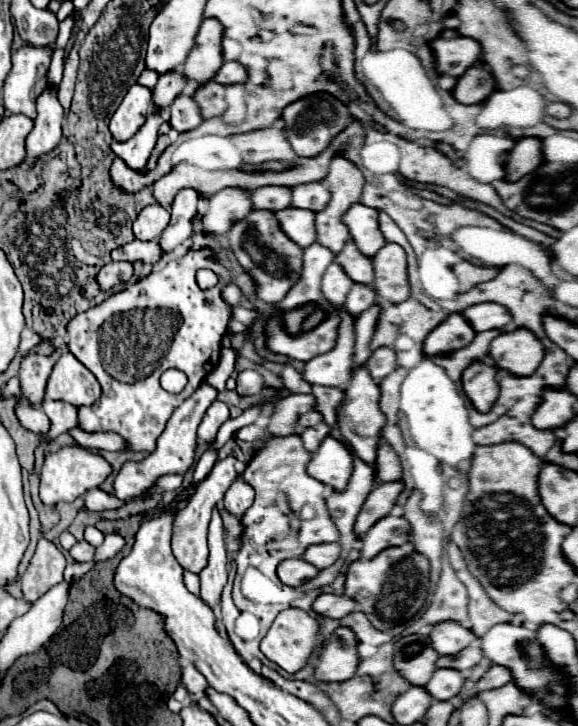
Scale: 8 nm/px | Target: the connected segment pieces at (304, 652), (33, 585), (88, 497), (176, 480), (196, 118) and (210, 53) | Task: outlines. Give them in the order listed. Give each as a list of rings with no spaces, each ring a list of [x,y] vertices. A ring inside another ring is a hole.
[[[300,608],[284,610],[276,616],[272,628],[262,638],[260,650],[286,672],[298,672],[306,666],[318,636],[318,622]]]
[[[40,538],[36,552],[30,560],[30,566],[22,576],[24,600],[34,602],[52,586],[60,584],[64,580],[64,568],[66,568],[66,558],[62,556],[62,552],[46,538]]]
[[[92,488],[90,492],[84,494],[84,504],[86,504],[88,510],[100,512],[100,510],[108,510],[108,508],[118,508],[124,502],[118,500],[114,494],[106,494],[100,488]]]
[[[166,475],[158,478],[152,486],[150,493],[163,493],[169,490],[177,490],[181,487],[183,482],[183,476],[180,475]]]
[[[178,96],[178,100],[174,100],[174,104],[170,106],[168,124],[176,132],[188,132],[188,130],[194,130],[196,126],[200,126],[200,122],[202,122],[202,116],[198,112],[198,104],[194,104],[194,98]]]
[[[208,18],[202,22],[196,34],[196,44],[190,50],[180,72],[186,80],[194,80],[202,86],[214,78],[222,64],[222,24]]]

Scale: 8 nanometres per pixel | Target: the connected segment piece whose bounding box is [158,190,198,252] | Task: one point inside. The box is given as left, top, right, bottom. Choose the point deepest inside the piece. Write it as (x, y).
(181, 227)

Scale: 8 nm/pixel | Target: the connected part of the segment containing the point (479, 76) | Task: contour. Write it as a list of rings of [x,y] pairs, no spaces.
[[[476,64],[476,66],[468,68],[456,80],[452,96],[460,104],[482,104],[482,100],[486,100],[486,96],[490,96],[494,92],[494,88],[496,88],[496,84],[494,84],[494,78],[490,76],[490,72],[486,72],[480,64]]]

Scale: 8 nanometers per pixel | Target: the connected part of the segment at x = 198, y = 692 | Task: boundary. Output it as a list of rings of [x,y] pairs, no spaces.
[[[190,664],[182,668],[182,680],[192,694],[192,704],[198,704],[202,698],[202,688],[206,688],[206,680],[202,680],[202,674],[196,668],[190,668]]]

